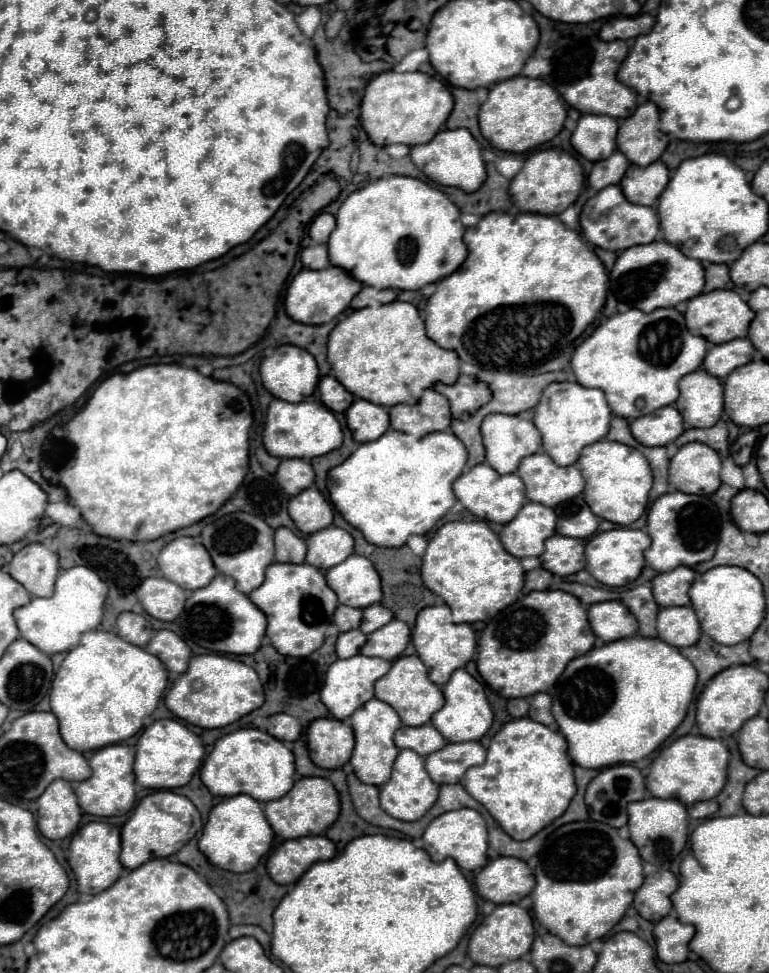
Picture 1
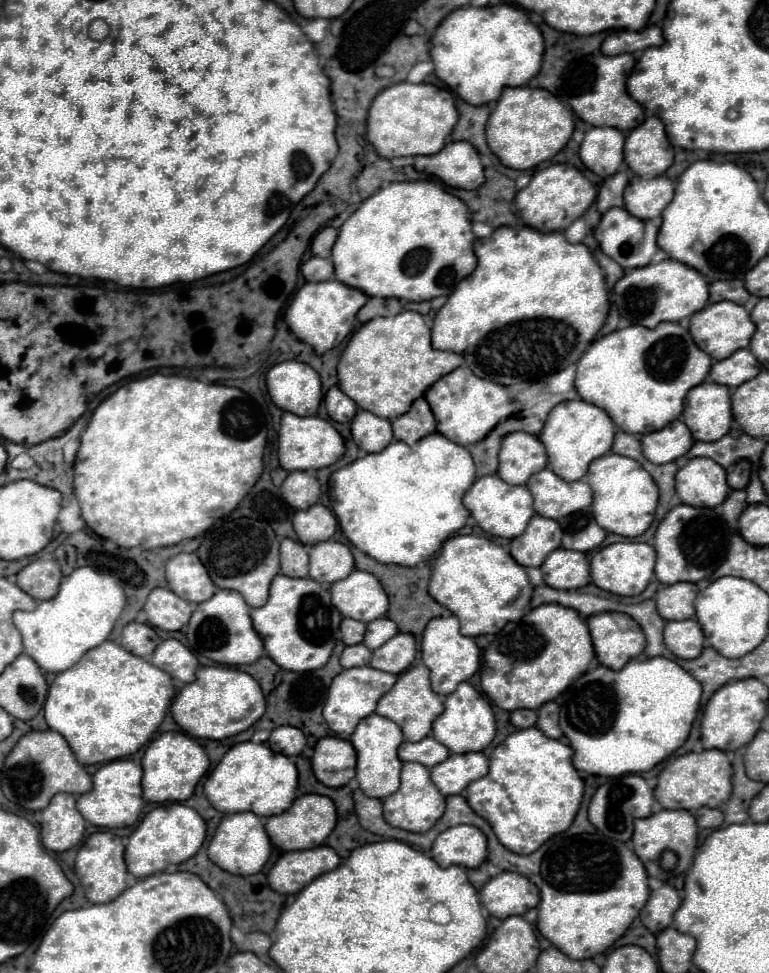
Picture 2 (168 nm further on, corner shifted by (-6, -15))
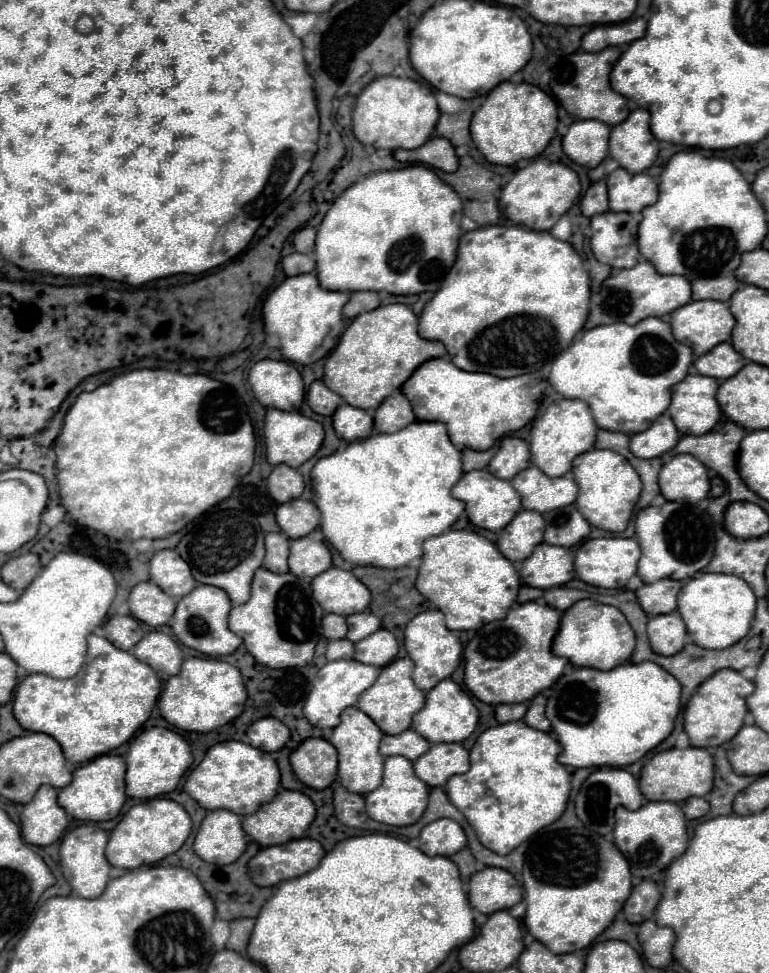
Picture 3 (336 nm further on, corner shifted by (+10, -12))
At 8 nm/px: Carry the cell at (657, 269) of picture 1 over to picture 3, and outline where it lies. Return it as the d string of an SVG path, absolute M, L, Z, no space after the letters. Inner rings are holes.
M640 262L634 268L618 270L608 280L604 280L604 288L618 290L618 292L626 294L626 298L628 298L626 312L622 312L622 316L620 316L620 320L626 324L636 324L648 316L670 314L676 308L688 304L690 296L692 296L690 282L684 276L662 276L654 270L654 266L650 262Z

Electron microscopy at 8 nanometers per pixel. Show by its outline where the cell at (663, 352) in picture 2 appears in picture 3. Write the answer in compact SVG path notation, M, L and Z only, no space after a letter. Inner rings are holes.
M652 316L634 326L614 322L582 330L576 342L554 360L548 380L564 398L584 400L599 429L636 434L650 428L670 406L672 386L684 380L690 362L692 350L674 340L670 324Z

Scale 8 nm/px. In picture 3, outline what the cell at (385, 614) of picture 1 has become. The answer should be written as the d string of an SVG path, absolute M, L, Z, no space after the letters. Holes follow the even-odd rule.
M360 612L360 614L352 614L346 618L348 620L348 640L352 642L360 642L364 636L370 636L372 632L376 632L380 628L380 618L374 616L372 612Z

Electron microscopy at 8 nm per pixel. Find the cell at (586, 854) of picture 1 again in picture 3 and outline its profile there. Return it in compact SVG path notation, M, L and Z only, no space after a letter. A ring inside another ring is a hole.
M542 830L530 838L526 862L522 868L524 898L528 904L524 924L528 932L542 942L554 954L568 954L588 948L596 936L600 936L614 920L616 912L622 910L632 890L630 863L624 860L620 850L604 840L600 834L586 834L582 830Z

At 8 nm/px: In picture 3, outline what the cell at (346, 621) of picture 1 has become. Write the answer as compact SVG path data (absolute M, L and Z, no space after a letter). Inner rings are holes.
M324 614L322 636L326 636L328 640L340 640L340 638L346 638L346 632L348 632L348 624L346 624L344 616Z

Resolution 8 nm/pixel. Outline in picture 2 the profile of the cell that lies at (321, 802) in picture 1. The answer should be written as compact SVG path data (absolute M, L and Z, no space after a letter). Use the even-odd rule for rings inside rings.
M308 793L308 795L300 795L288 811L264 819L264 825L266 825L266 831L272 839L272 843L278 849L282 849L282 851L312 849L312 847L324 845L328 835L334 831L334 827L336 827L336 807L334 807L330 797Z

